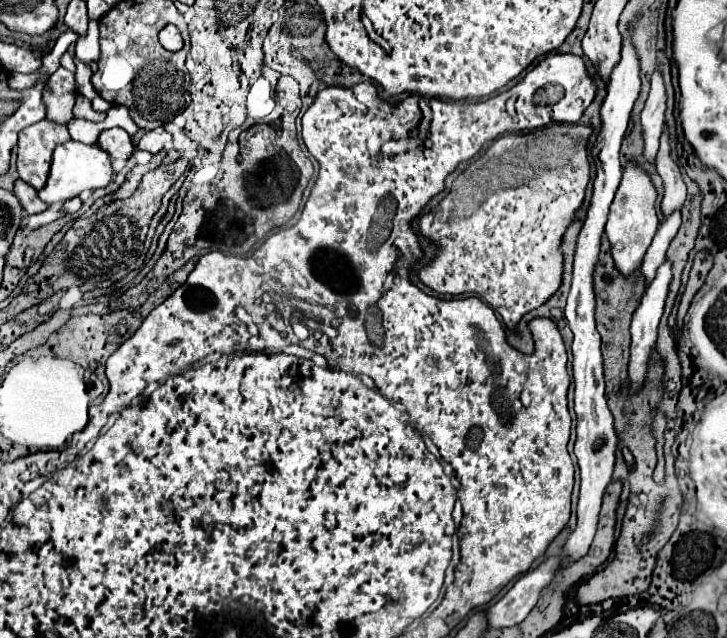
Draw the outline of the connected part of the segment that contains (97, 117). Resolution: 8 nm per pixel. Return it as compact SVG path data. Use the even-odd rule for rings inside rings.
M78 93L76 104L73 108L73 114L76 118L81 118L93 122L101 122L106 118L106 113L96 112L91 107L91 101Z

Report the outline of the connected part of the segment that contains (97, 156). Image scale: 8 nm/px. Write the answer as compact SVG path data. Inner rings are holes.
M66 142L60 144L54 150L54 158L52 160L62 160L62 164L54 162L50 168L50 176L46 180L46 186L42 190L38 190L38 198L42 198L42 202L46 202L48 206L58 204L58 202L66 202L74 196L78 196L84 190L96 190L96 188L104 188L110 180L112 180L112 162L110 156L100 150L98 146L86 146L82 142Z

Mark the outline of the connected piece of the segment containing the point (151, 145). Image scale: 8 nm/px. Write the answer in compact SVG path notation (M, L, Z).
M156 128L156 130L146 132L146 134L142 136L142 140L138 142L138 148L140 148L140 150L146 150L146 152L150 152L150 154L156 154L156 152L160 152L162 148L166 148L170 142L172 142L172 136L170 136L164 128Z

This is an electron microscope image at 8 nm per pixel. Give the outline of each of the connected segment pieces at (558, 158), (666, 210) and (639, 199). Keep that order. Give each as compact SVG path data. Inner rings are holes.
M550 124L520 136L508 134L498 138L458 176L458 180L454 180L450 194L432 212L418 218L420 234L432 238L440 246L440 254L432 264L418 272L420 280L438 292L472 292L480 296L494 312L500 312L504 324L512 330L526 312L542 306L560 286L560 238L570 224L574 210L580 208L590 180L586 148L590 132L592 130L582 124Z
M664 130L660 140L660 150L656 156L656 170L664 182L664 200L662 200L662 214L670 216L672 212L680 210L686 200L686 186L680 176L678 166L670 158L670 146L668 146L668 134Z
M626 164L622 182L616 190L616 198L614 198L614 204L610 206L610 218L606 224L606 236L612 244L614 264L624 278L630 278L638 270L638 266L642 264L642 258L658 230L658 216L654 210L654 202L656 202L656 190L654 190L648 174L642 168L638 168L636 164Z

